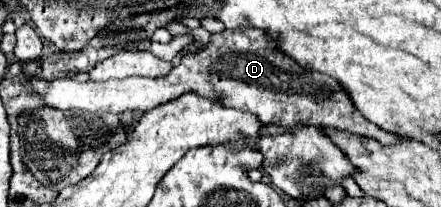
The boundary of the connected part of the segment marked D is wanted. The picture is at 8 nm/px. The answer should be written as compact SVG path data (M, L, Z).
M236 28L212 34L206 46L196 52L182 54L178 66L160 78L124 78L106 82L74 82L68 78L46 80L42 76L30 76L22 80L22 88L44 100L44 106L54 110L82 110L82 112L146 112L174 100L186 92L198 92L210 100L222 102L228 108L256 114L260 122L280 124L292 128L296 124L330 126L336 130L348 130L358 136L376 138L382 144L396 142L400 136L390 134L372 122L366 122L354 104L342 94L338 82L324 74L304 72L292 58L276 50L274 42L258 28Z

